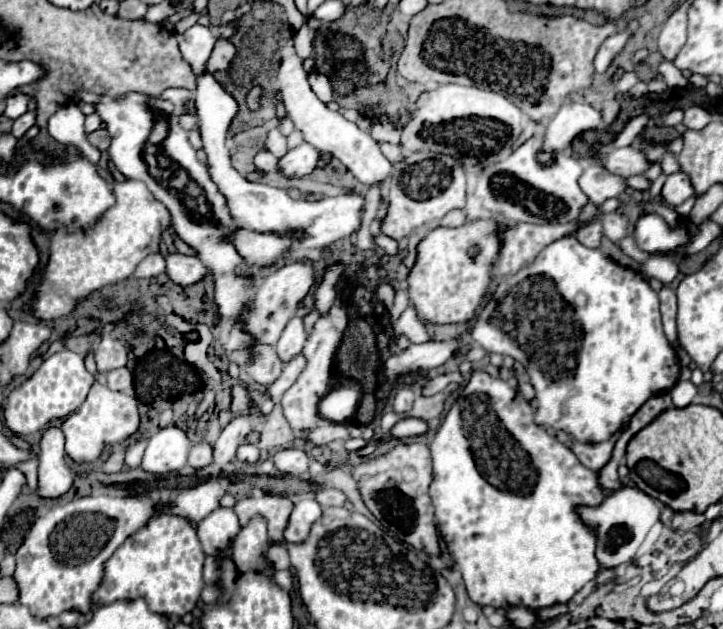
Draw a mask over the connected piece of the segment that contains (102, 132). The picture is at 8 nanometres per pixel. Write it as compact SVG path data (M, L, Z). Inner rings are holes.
M98 128L98 130L90 132L90 134L86 134L86 138L88 138L88 142L90 142L92 146L96 146L100 152L106 152L108 146L110 146L110 136L108 136L108 130L106 130L106 128Z

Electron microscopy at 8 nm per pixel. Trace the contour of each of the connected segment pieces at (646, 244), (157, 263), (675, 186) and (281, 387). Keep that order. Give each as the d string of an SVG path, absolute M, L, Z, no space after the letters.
M658 214L642 216L636 224L636 228L632 230L632 236L634 236L638 248L644 252L650 252L650 254L670 252L676 246L686 244L692 238L688 228L684 228L684 226L670 228Z
M152 254L152 256L146 256L146 258L138 264L134 276L136 276L136 278L152 278L163 273L165 269L166 261L163 255Z
M676 172L676 174L670 174L660 190L660 196L662 200L666 200L670 206L680 206L684 200L688 200L690 196L694 194L692 190L692 184L690 184L690 178L682 172Z
M296 356L294 360L290 360L284 370L282 370L282 376L272 384L268 386L268 394L272 396L272 400L280 400L282 394L296 382L296 378L300 376L300 372L304 370L306 366L306 358L304 356Z

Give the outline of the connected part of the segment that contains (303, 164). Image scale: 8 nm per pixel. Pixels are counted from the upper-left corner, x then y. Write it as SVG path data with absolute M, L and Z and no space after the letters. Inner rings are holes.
M302 142L300 146L288 150L280 160L278 160L278 172L284 176L306 176L316 168L316 162L320 158L320 152L314 150L308 142Z

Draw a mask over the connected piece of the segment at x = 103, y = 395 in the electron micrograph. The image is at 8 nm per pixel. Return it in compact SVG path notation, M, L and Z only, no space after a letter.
M94 382L86 402L70 414L70 418L62 420L62 432L66 436L66 456L76 464L82 462L96 462L108 444L122 444L124 440L132 438L140 430L140 414L138 414L138 400L124 392L110 390L104 384Z

